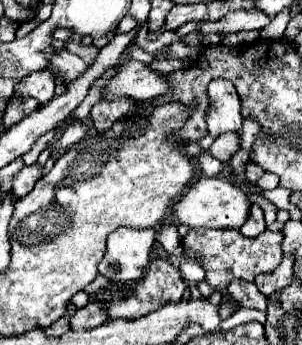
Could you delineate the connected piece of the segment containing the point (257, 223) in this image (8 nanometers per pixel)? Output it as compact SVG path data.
M254 203L252 205L252 215L248 215L248 223L244 223L244 227L240 227L240 233L244 237L256 237L260 233L264 233L266 223L264 223L264 213L262 209Z

